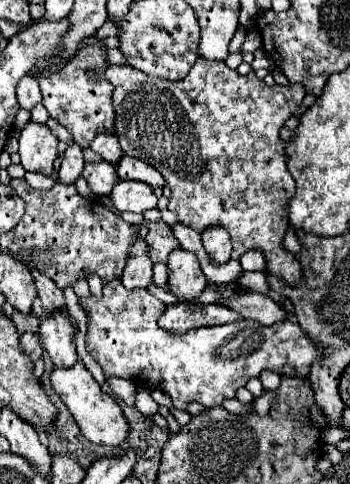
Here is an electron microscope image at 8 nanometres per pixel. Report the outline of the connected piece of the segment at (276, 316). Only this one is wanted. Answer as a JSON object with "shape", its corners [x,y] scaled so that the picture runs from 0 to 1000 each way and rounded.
{"shape":[[[689,603],[683,612],[660,612],[637,628],[654,632],[654,636],[666,636],[671,645],[683,645],[694,657],[746,665],[751,674],[780,674],[780,669],[809,665],[809,661],[826,657],[826,649],[791,624],[780,624],[757,607]]]}

